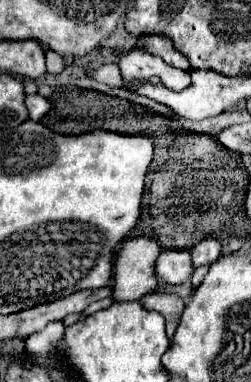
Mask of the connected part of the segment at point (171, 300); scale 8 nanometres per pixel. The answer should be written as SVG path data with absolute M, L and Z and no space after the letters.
M153 292L153 294L147 294L141 298L141 306L145 310L155 310L155 312L163 314L163 318L167 320L167 336L173 338L175 328L179 324L179 316L183 314L185 302L177 294Z

